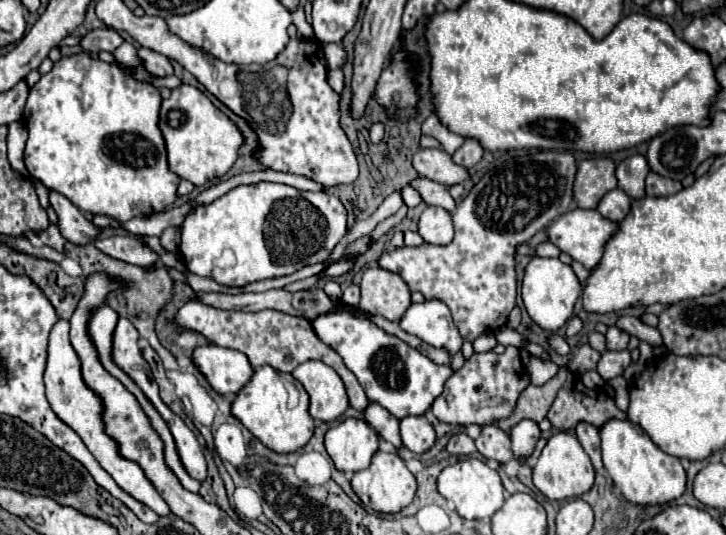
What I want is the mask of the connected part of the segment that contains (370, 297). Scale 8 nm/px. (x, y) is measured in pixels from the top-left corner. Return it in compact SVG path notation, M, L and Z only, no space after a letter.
M369 268L361 280L359 308L369 314L383 316L391 322L399 322L401 314L411 304L409 286L399 274L383 268Z

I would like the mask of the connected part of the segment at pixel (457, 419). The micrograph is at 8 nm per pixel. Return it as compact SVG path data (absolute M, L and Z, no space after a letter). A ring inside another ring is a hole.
M507 346L503 354L495 354L491 350L475 352L469 360L465 360L463 368L453 372L453 376L445 382L443 394L435 398L431 412L437 416L437 420L447 424L493 424L497 422L497 418L505 418L505 414L511 414L515 400L527 384L529 376L525 364L521 364L519 348Z

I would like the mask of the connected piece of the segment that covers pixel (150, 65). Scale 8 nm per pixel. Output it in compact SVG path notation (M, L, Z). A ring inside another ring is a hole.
M137 48L137 56L139 60L143 62L145 70L155 74L155 76L169 76L173 74L173 66L171 66L171 60L149 50L149 48Z

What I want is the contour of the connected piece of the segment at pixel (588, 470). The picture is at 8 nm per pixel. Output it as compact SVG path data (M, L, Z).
M573 432L553 434L547 440L537 464L533 466L533 484L549 500L565 500L565 498L573 498L573 496L577 498L577 496L591 490L593 478L595 478L595 472L593 472L591 460L585 454L585 450L581 448L581 444L579 444L579 440L577 440L577 436Z

